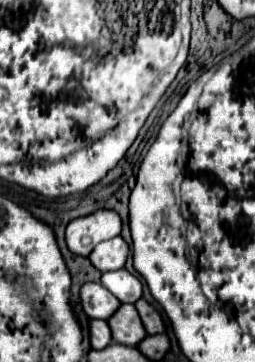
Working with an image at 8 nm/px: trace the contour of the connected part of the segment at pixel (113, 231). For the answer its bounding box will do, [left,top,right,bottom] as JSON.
[66,210,122,256]

